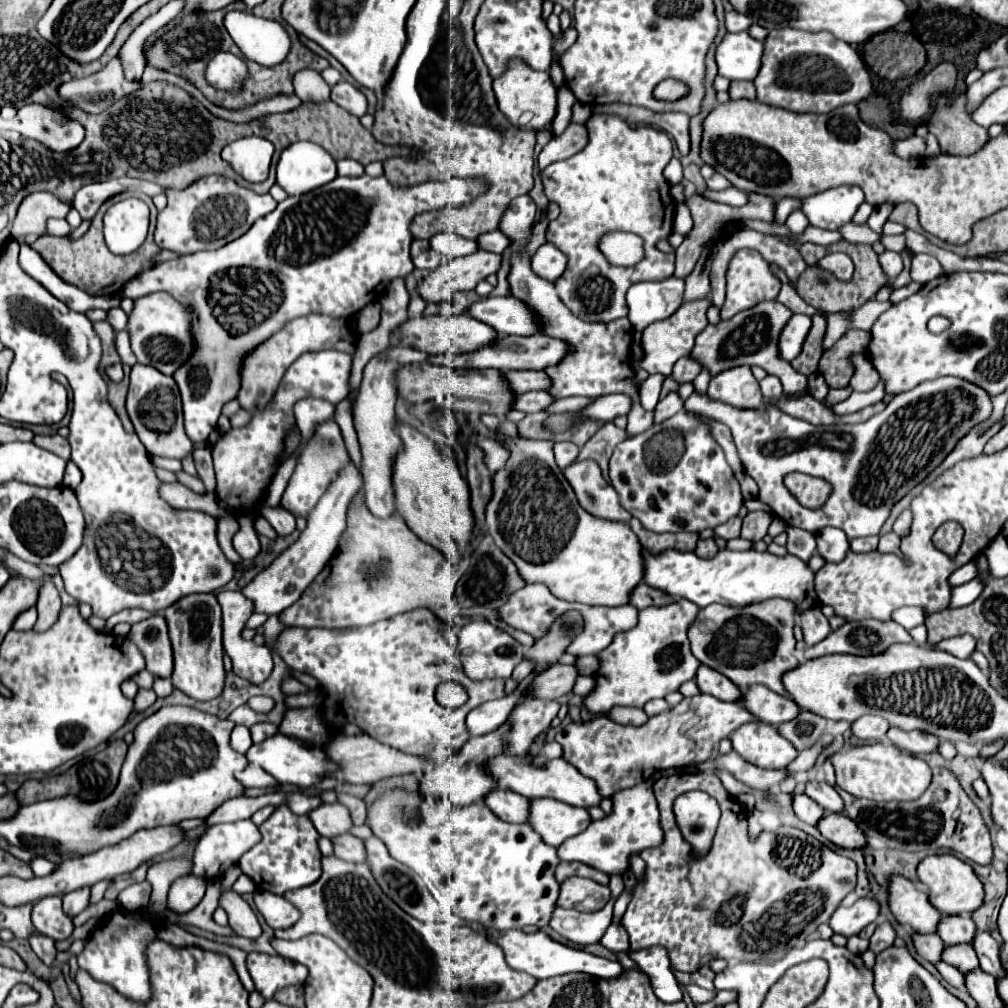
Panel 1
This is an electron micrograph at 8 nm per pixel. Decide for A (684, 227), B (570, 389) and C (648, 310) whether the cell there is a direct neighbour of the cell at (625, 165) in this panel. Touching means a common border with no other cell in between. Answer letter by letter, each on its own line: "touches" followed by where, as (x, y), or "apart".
A: touches (673, 217)
B: touches (580, 317)
C: touches (637, 282)

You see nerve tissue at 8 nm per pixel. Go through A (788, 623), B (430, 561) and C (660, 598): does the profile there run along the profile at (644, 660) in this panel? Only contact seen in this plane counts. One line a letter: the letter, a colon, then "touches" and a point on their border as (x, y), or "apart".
A: touches (689, 640)
B: apart
C: touches (658, 606)

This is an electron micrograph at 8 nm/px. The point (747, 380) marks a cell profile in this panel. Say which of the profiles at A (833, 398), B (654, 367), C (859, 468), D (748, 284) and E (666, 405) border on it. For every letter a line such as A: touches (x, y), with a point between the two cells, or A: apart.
A: apart
B: apart
C: touches (740, 407)
D: apart
E: apart

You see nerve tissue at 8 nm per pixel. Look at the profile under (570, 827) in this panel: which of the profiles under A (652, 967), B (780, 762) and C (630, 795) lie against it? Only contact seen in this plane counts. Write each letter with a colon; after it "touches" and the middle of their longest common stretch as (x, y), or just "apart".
A: apart
B: apart
C: touches (576, 835)

